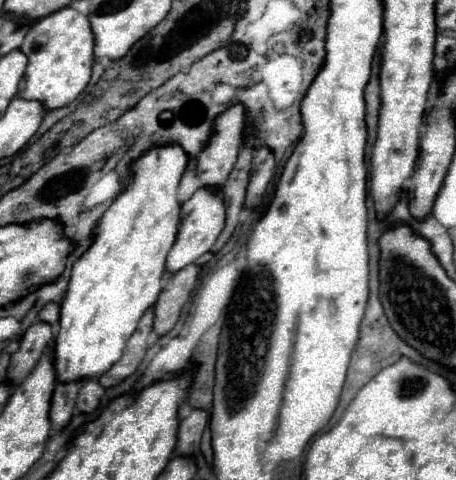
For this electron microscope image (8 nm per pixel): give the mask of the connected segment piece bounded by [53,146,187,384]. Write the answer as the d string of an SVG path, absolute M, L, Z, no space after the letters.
M151 148L133 164L133 178L125 186L123 194L107 208L95 228L95 240L91 248L73 264L69 288L61 302L59 334L53 346L53 364L57 380L63 384L97 378L105 374L123 354L129 336L135 332L139 318L151 308L161 292L161 278L165 272L165 258L175 242L179 228L179 202L177 188L181 176L187 170L187 156L181 148Z

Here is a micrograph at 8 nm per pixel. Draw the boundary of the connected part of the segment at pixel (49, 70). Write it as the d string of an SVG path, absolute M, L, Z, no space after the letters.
M67 6L41 18L29 28L21 44L21 52L29 62L17 96L25 100L37 100L45 110L55 110L71 104L89 84L91 66L95 62L93 32L89 28L87 16Z

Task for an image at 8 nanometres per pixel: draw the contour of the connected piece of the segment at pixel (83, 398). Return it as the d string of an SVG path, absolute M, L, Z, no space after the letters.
M87 380L81 390L79 390L79 398L77 398L77 408L83 414L91 414L95 412L95 408L99 406L99 400L104 394L104 389L99 386L97 380Z

